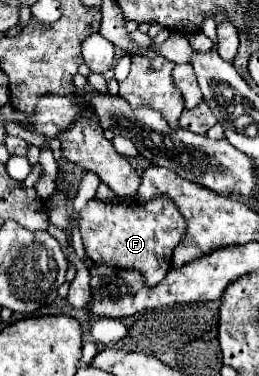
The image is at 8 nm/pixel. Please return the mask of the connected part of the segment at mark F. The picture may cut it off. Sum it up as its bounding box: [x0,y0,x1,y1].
[79,196,187,288]

